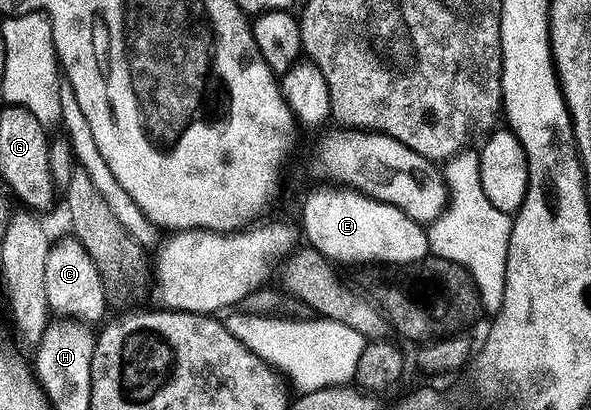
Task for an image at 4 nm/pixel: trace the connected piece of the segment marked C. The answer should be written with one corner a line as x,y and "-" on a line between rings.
65,236
51,245
48,260
44,260
44,296
46,305
55,315
82,324
98,324
106,310
106,286
104,275
87,252
85,244
73,236

